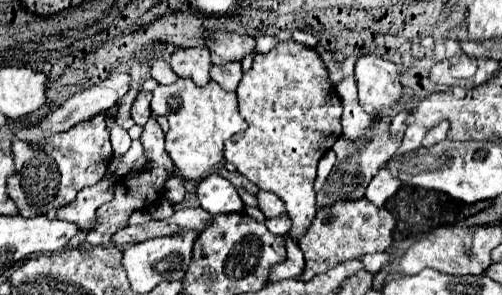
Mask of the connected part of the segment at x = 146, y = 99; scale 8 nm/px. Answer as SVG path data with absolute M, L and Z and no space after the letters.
M141 90L139 96L137 96L135 102L133 102L133 108L131 108L131 118L135 120L135 124L145 126L145 122L149 120L149 116L151 116L149 102L151 102L151 92Z

